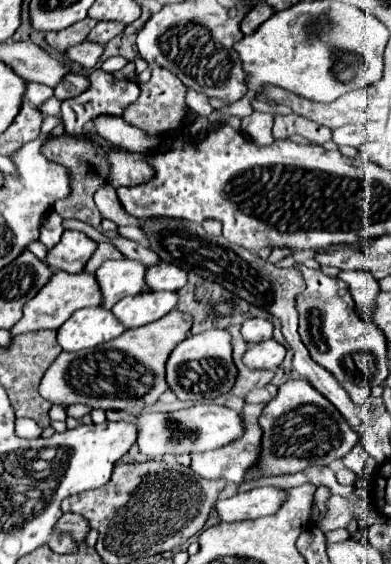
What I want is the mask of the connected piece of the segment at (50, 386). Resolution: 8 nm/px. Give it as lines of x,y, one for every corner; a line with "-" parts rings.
174,309
160,321
136,329
126,329
120,337
98,347
82,349
76,353
62,351
40,381
40,395
62,407
84,403
102,411
130,409
140,413
144,407
154,405
168,389
166,361
174,347
188,337
190,327
192,315

